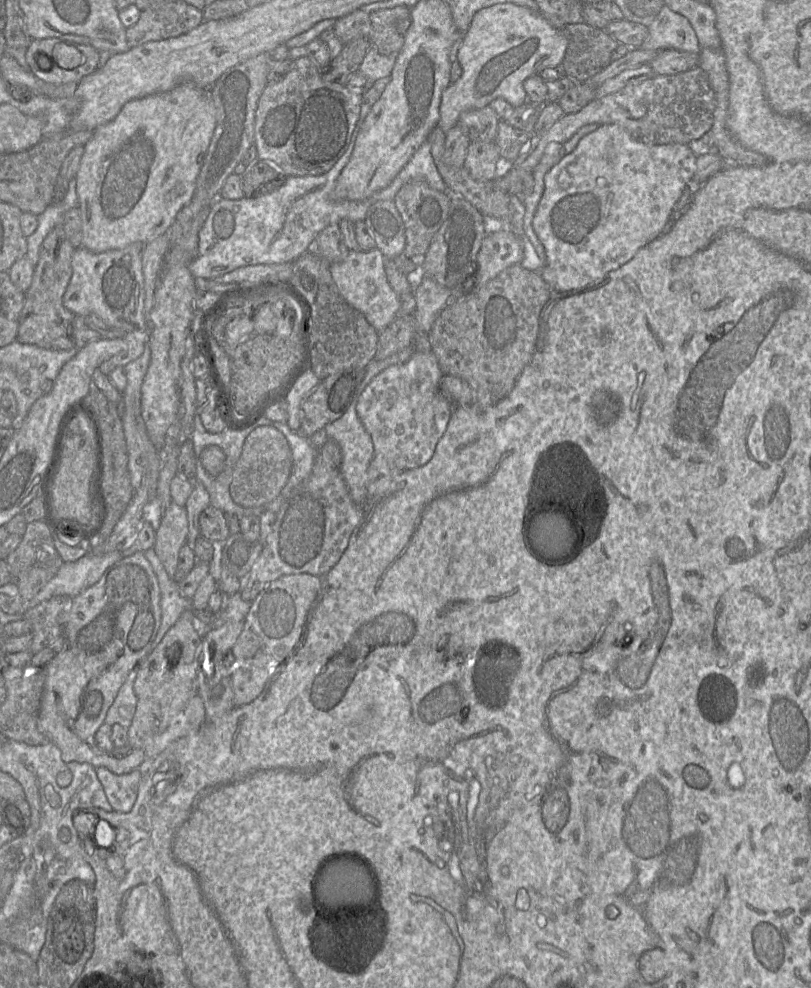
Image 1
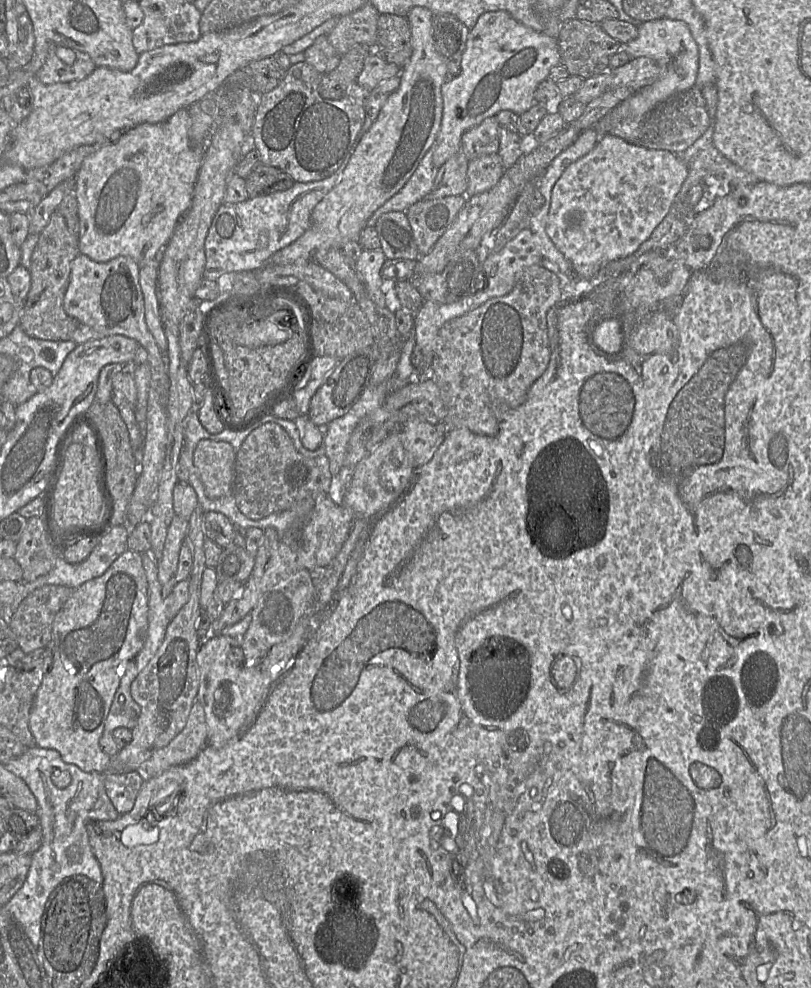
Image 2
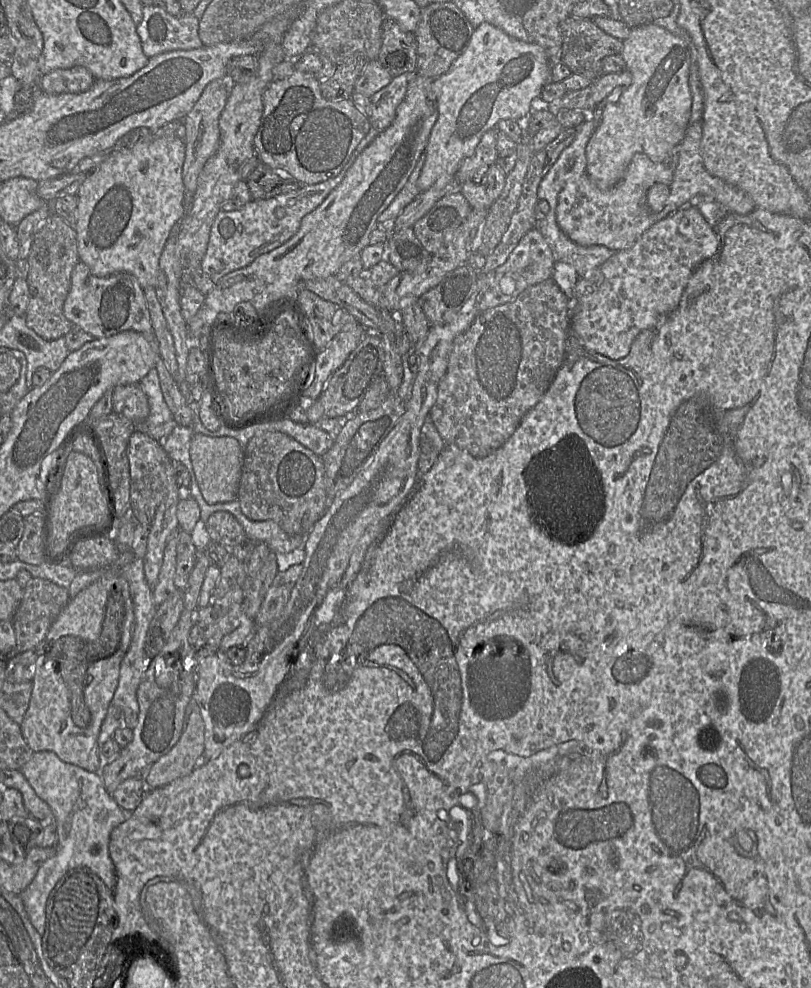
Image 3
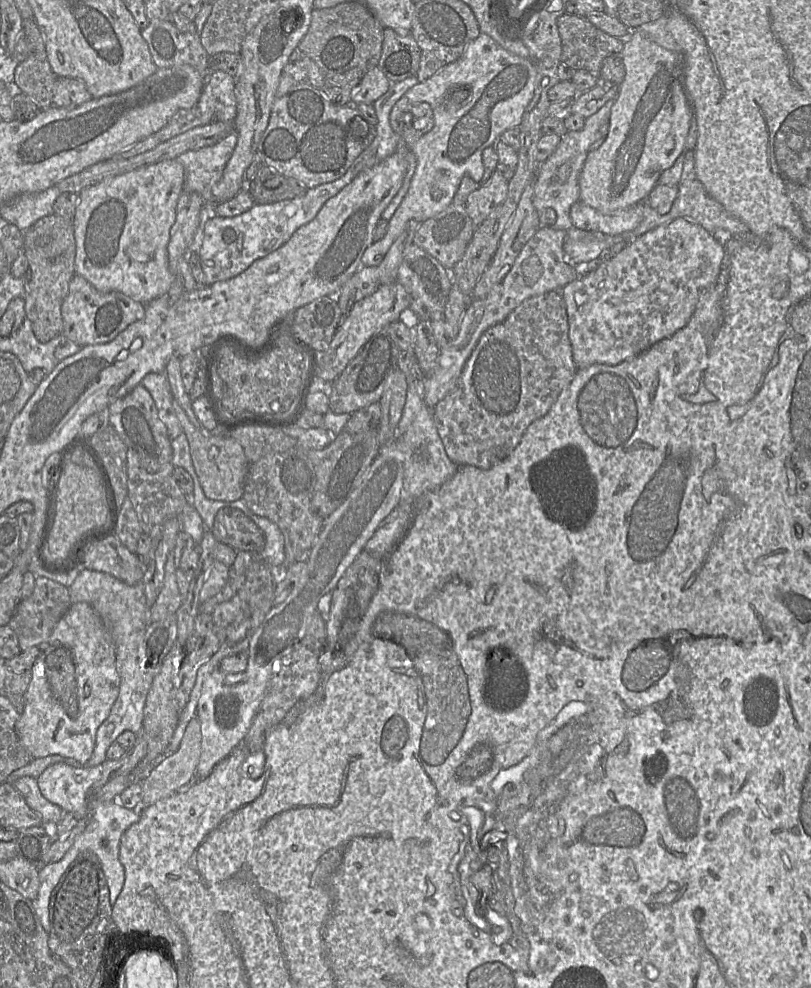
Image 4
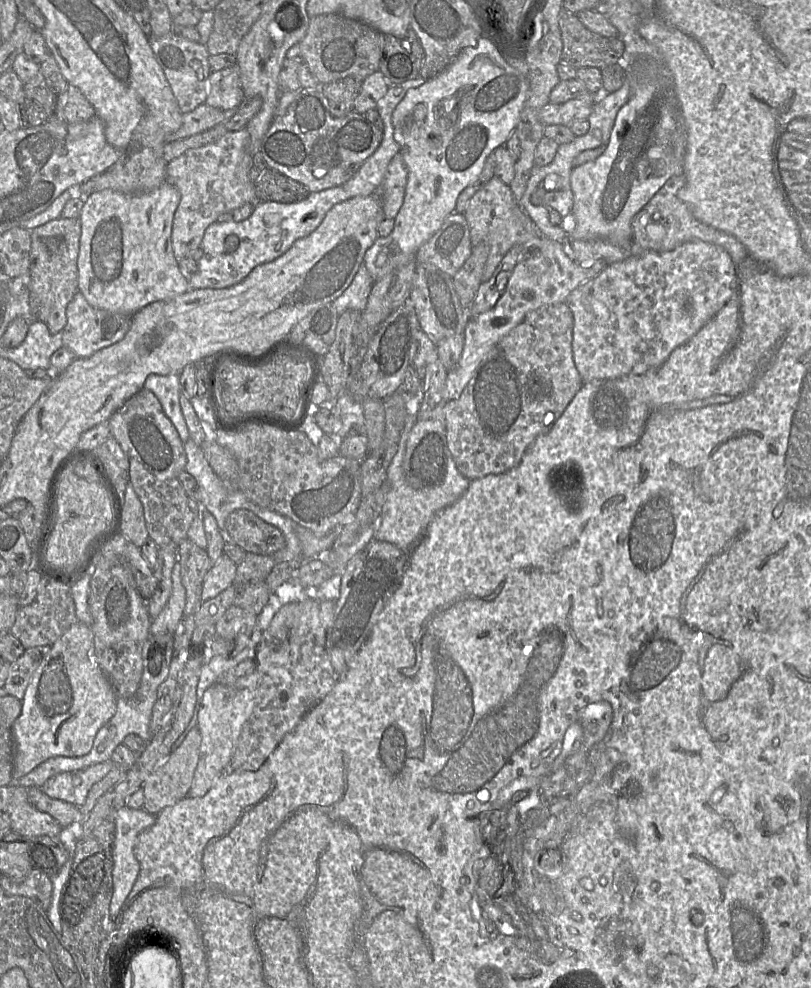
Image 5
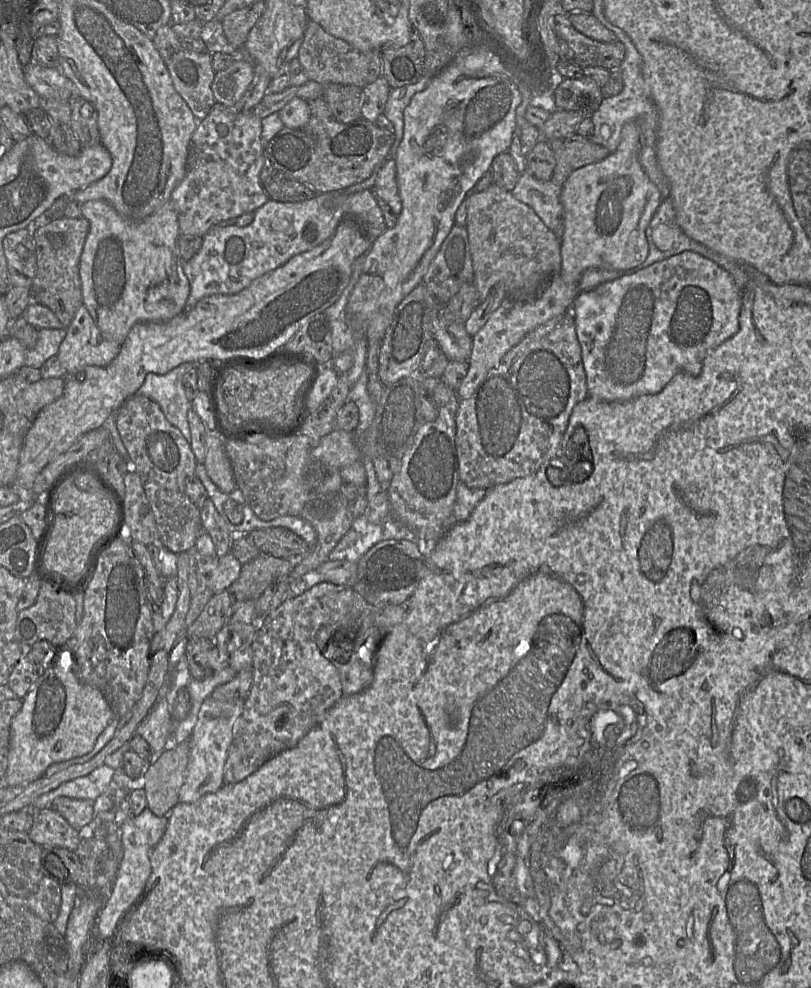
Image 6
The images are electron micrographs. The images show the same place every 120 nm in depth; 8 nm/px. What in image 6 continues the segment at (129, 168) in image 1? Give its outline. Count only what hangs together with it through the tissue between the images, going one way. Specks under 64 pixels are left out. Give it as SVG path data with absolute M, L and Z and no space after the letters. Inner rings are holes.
M172 199L138 221L124 218L102 200L83 203L81 213L89 221L89 232L79 262L82 302L104 338L122 344L136 323L168 321L184 312L190 284L177 248L179 223Z

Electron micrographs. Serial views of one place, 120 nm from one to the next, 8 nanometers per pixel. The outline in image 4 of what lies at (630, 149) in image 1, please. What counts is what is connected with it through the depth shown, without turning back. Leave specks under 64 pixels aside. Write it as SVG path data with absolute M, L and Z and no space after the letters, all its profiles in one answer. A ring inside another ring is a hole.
M578 200L569 214L577 229L615 236L632 232L643 220L644 207L644 201L640 201L627 208L603 213Z

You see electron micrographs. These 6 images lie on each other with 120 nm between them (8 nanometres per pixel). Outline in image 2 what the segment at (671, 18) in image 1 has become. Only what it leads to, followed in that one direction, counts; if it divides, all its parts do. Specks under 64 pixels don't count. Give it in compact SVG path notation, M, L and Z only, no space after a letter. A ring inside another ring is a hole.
M663 17L643 22L637 28L637 38L627 44L622 44L621 50L624 50L631 59L638 57L653 59L661 68L660 77L651 85L634 92L594 125L598 140L610 133L610 129L618 120L625 117L642 117L671 96L695 86L699 69L699 48L688 25L680 20Z

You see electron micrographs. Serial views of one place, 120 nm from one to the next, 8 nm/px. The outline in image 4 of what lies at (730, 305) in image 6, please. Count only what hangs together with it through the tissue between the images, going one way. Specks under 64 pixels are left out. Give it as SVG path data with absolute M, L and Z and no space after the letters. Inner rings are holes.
M677 218L635 238L630 243L621 247L615 255L600 262L597 266L564 286L561 289L561 293L566 304L569 339L577 369L593 364L616 365L622 363L640 355L653 345L671 337L685 327L695 311L701 294L716 282L721 270L723 256L723 246L705 228L685 218Z

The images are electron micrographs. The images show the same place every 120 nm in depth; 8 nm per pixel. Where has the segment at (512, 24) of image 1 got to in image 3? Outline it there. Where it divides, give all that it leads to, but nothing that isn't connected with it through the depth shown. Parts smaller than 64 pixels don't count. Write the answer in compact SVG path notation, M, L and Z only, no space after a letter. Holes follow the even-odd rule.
M482 22L476 27L465 51L446 73L431 82L431 90L438 105L438 119L424 151L426 160L418 179L420 191L424 192L431 187L445 188L455 182L460 163L474 154L482 135L488 130L496 129L498 121L502 119L524 122L539 105L541 91L550 81L549 61L541 46L514 39L488 22Z

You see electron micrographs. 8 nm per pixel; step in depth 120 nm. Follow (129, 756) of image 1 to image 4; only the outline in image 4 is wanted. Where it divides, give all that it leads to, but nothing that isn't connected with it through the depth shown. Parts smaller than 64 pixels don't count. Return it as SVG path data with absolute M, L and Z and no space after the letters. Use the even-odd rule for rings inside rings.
M86 602L71 604L47 643L47 649L38 656L32 667L32 677L24 693L24 710L15 724L15 730L34 759L60 755L85 765L92 756L97 730L109 716L120 690L115 643L101 617Z

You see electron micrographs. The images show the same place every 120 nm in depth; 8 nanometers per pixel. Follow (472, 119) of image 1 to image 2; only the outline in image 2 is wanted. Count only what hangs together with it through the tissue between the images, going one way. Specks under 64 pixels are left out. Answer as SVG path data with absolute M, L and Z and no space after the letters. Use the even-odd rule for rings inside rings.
M496 116L484 119L480 124L463 133L461 151L469 161L481 155L497 153L499 131L500 124Z

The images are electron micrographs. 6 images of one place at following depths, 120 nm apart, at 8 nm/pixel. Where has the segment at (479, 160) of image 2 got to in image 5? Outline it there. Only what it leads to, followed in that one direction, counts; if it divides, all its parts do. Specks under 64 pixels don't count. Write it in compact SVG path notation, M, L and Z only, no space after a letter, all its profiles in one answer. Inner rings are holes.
M495 175L470 198L464 216L469 227L472 247L479 243L489 246L482 282L491 278L502 258L513 246L522 246L525 254L532 247L540 246L542 237L545 237L515 200L510 186Z

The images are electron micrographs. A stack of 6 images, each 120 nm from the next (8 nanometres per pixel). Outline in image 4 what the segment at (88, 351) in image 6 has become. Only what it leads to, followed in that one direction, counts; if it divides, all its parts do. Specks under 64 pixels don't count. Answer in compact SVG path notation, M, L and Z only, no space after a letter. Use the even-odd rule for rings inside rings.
M75 273L62 303L61 313L64 324L63 336L83 347L112 341L131 323L144 318L145 304L121 292L100 292L84 277Z

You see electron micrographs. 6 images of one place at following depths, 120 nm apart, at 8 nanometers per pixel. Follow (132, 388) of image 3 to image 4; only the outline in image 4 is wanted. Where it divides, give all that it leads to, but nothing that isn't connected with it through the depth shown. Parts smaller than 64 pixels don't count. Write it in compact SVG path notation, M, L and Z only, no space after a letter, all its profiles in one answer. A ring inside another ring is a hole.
M140 383L130 393L109 406L110 425L130 449L136 451L144 468L158 472L172 461L171 439L166 425L161 421L155 402L149 391Z

